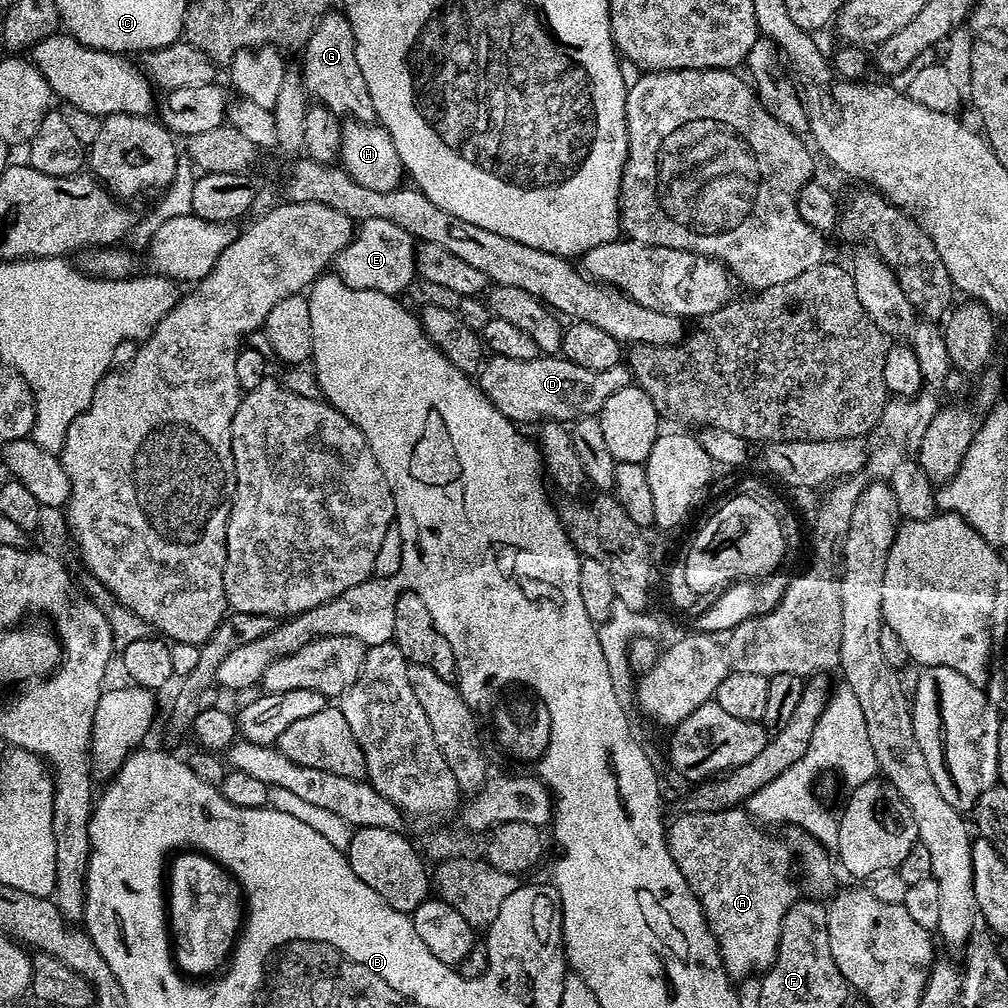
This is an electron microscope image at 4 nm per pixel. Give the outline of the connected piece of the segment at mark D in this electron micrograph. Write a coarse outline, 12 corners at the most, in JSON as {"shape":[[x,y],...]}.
{"shape":[[489,355],[484,396],[507,420],[577,422],[633,387],[624,362]]}

